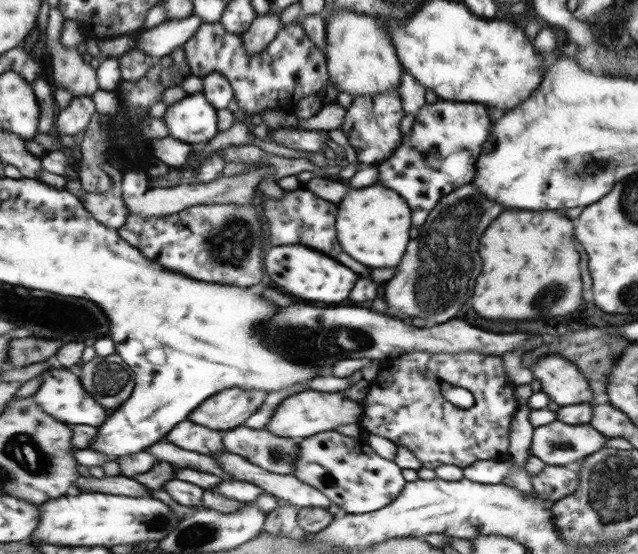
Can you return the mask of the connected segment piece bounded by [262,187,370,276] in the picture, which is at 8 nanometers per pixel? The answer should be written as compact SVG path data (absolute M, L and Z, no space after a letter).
M303 187L291 192L286 191L280 199L266 198L266 200L262 200L262 210L264 210L265 219L268 221L268 230L270 230L270 242L274 246L308 244L310 248L316 248L318 252L328 252L328 256L336 256L336 260L340 260L340 264L348 264L348 268L352 268L354 272L368 276L370 268L352 260L336 242L336 230L334 230L336 220L334 218L336 218L338 208L339 206L336 204L326 202Z

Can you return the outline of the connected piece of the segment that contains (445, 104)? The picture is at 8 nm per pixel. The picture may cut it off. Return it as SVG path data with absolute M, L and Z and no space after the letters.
M444 99L425 103L415 117L410 135L403 135L401 145L394 154L382 162L372 164L378 170L376 183L394 190L410 202L412 216L416 216L412 238L418 236L420 226L426 222L426 216L440 198L472 182L476 159L493 126L492 114L482 103Z

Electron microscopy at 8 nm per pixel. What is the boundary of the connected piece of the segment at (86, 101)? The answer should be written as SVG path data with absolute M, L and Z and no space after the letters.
M76 96L68 108L61 111L57 124L61 134L81 137L98 113L97 102L92 96Z

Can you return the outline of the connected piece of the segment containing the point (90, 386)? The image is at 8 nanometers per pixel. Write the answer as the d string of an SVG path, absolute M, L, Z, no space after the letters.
M118 353L97 356L81 369L87 390L106 409L118 410L133 396L137 380L135 370Z

